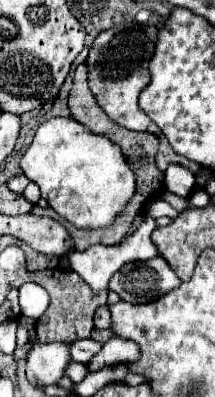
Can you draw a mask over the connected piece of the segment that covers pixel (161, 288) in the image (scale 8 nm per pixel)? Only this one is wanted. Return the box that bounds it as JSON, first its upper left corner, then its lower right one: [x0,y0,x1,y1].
[108,258,182,304]

